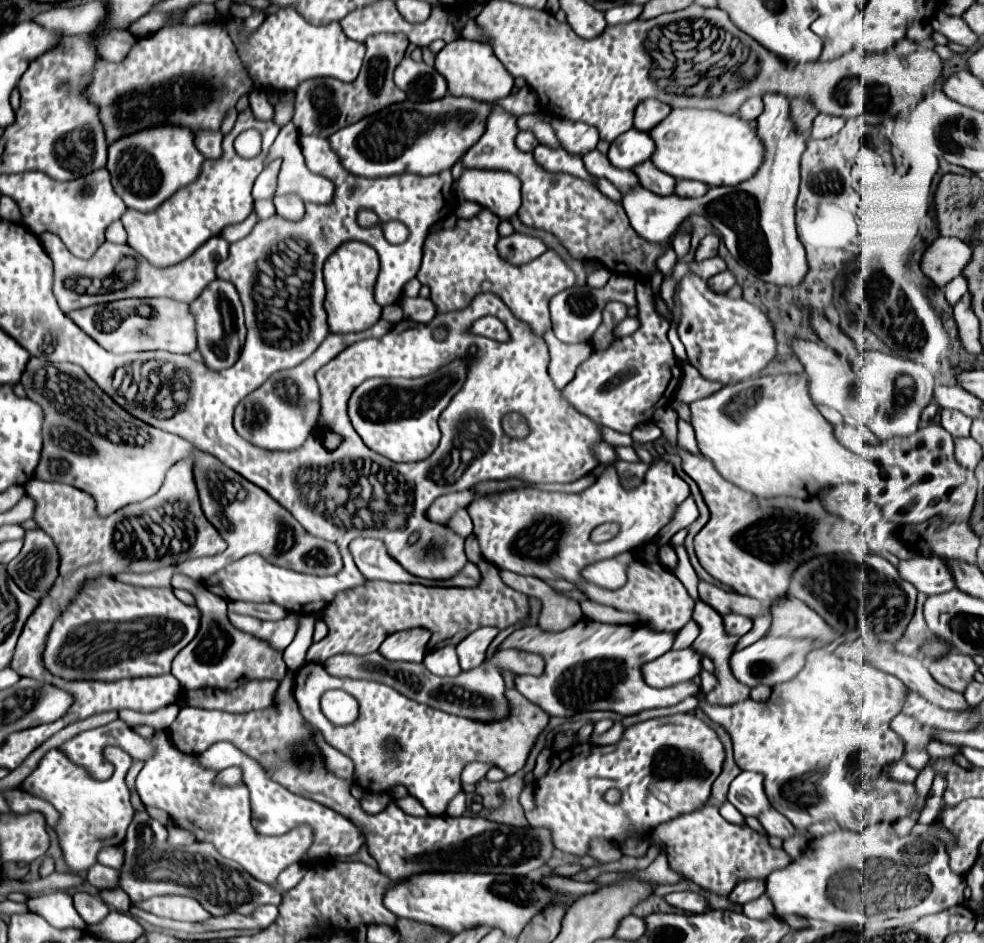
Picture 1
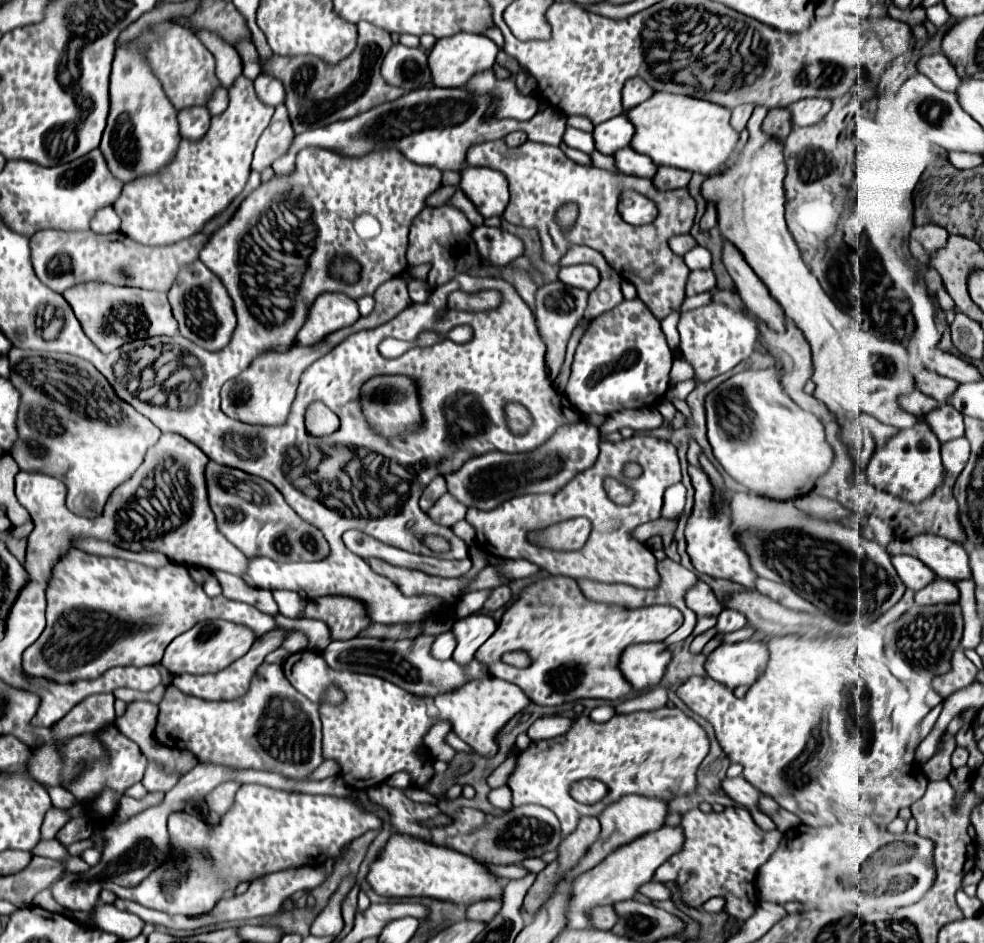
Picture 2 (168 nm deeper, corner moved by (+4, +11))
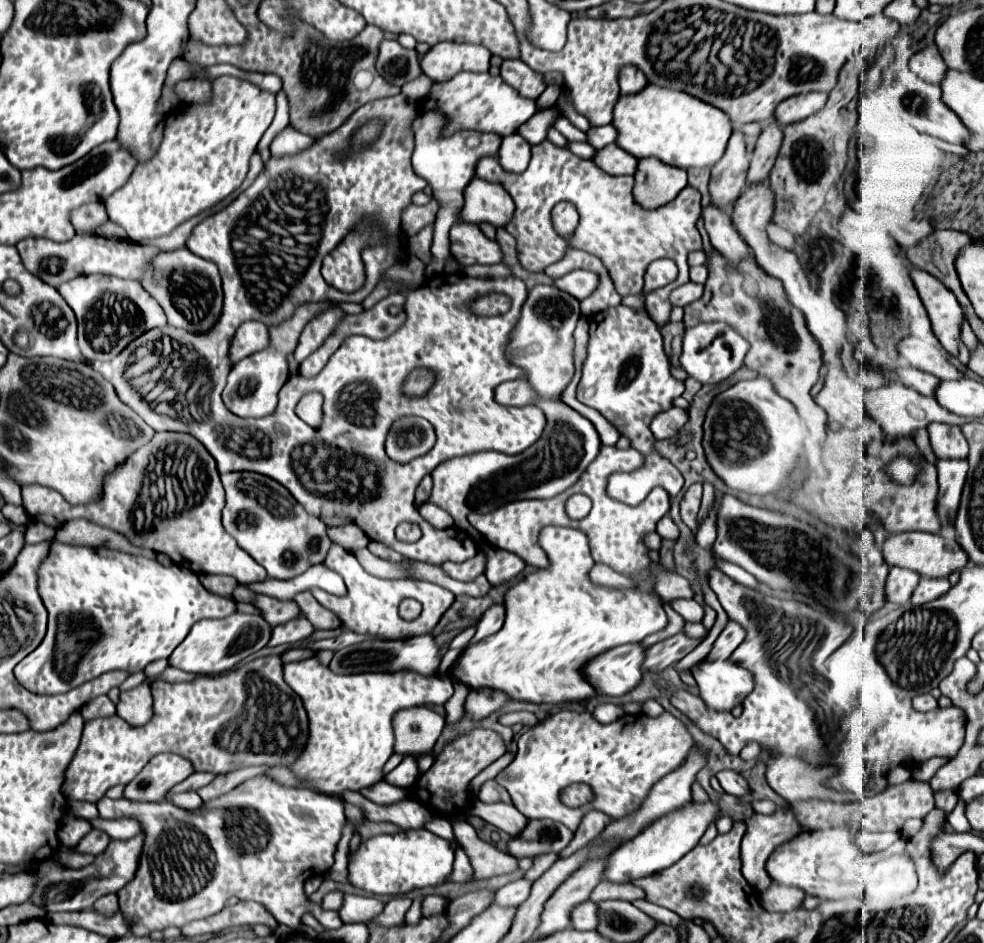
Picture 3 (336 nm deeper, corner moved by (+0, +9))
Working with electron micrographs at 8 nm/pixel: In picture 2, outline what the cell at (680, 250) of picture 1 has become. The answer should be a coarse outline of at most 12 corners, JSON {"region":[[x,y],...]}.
{"region":[[676,235],[670,249],[684,255],[694,247],[692,235]]}

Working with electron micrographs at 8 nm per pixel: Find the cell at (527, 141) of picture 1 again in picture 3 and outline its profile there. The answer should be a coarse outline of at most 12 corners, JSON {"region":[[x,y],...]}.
{"region":[[518,133],[502,139],[500,165],[524,171],[530,161],[530,143]]}

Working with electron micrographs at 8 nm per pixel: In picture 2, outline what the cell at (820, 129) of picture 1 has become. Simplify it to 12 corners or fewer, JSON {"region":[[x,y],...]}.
{"region":[[828,99],[788,105],[792,125],[814,125],[826,117]]}

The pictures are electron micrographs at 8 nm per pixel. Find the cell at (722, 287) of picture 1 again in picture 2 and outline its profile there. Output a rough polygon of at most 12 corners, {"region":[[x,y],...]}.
{"region":[[692,271],[686,297],[710,291],[716,277],[708,271]]}

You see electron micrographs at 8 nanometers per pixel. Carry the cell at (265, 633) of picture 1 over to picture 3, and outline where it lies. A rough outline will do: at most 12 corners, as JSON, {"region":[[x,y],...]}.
{"region":[[52,543],[48,633],[14,675],[66,693],[168,659],[236,603],[198,575]]}

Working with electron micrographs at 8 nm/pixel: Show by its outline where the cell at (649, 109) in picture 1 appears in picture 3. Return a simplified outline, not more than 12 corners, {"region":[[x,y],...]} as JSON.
{"region":[[624,67],[618,81],[622,95],[636,95],[648,85],[636,67]]}

